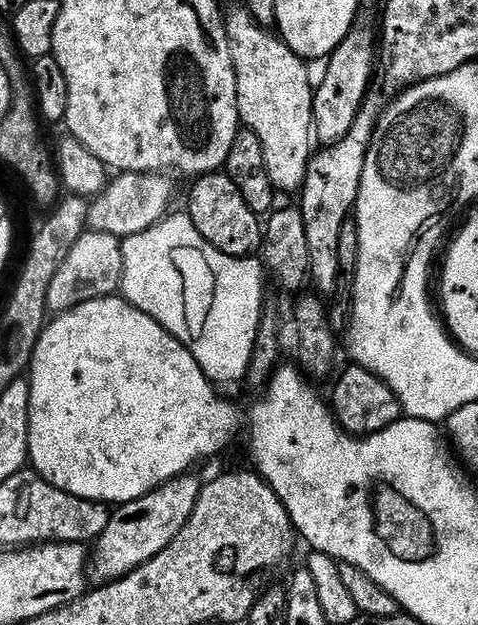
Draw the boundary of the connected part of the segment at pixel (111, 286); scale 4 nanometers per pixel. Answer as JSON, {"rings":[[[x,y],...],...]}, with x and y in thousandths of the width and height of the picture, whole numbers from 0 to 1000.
{"rings":[[[186,366],[163,378],[119,426],[119,435],[107,443],[107,456],[98,462],[96,493],[105,499],[126,501],[180,478],[199,478],[243,467],[257,427],[253,392],[255,384],[247,378],[222,370]]]}

